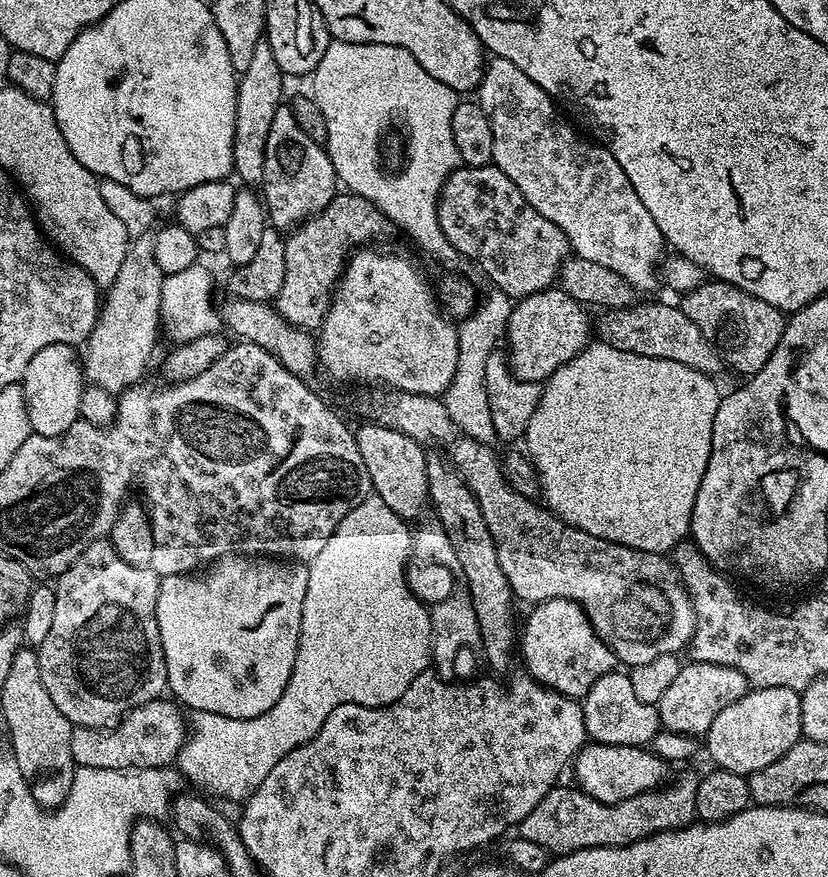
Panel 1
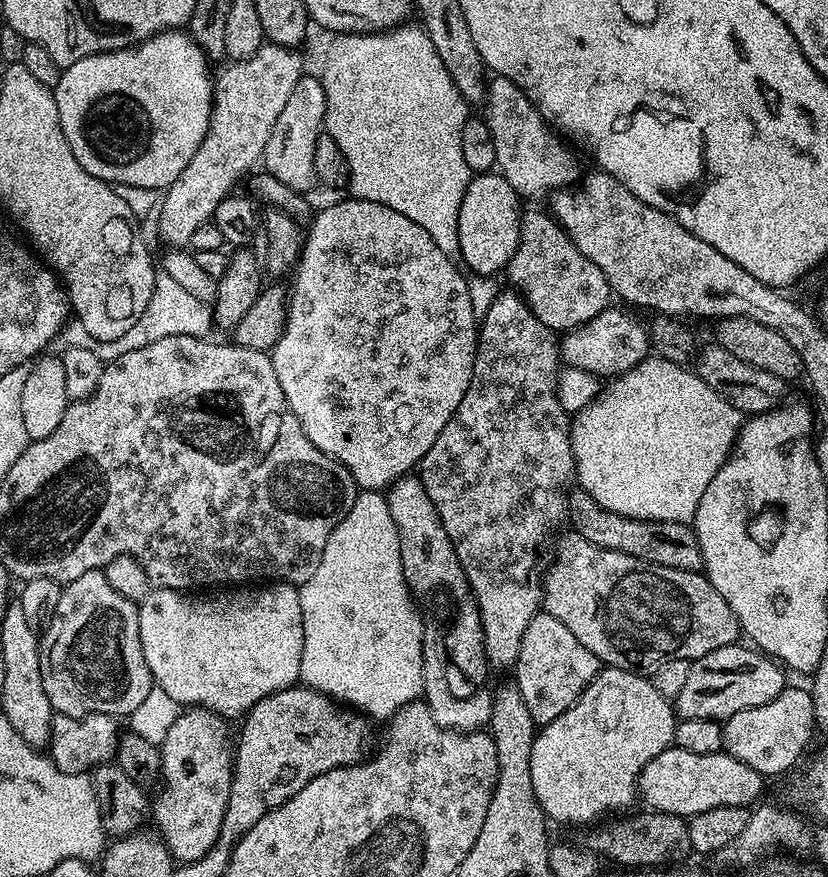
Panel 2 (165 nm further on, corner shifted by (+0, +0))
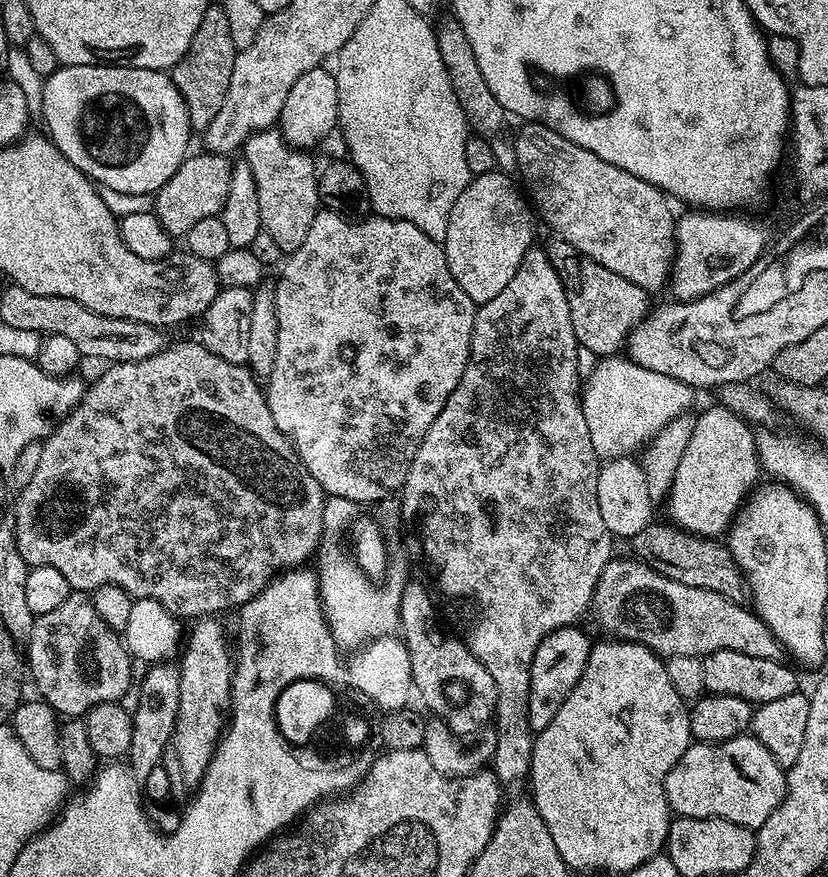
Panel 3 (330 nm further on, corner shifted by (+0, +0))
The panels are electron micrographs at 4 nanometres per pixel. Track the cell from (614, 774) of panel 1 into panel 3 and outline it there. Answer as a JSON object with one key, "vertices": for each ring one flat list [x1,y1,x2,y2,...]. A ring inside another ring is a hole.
{"vertices":[[745,734,721,744,693,742,686,754,678,758,674,770,666,774,664,789,668,807,677,817,722,818,726,822,734,822,738,826,755,830,762,826,762,822,766,822,766,818,770,818,770,814,774,814,774,810,780,808,787,785,785,769,780,767,774,754,770,754,770,750,766,750,766,746,762,746,762,742,758,742,755,736]]}

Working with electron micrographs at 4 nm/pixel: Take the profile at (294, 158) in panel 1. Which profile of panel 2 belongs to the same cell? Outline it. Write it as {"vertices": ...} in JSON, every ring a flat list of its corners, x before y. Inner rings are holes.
{"vertices":[[305,74,290,90,290,98,278,114,278,122,274,122,274,130,270,130,270,142,266,142,266,150,262,157,263,171,274,174,278,182,286,182,301,194,307,193,311,184,317,183,314,174,314,142,325,131,324,111,326,110,326,96,323,79,319,75]]}

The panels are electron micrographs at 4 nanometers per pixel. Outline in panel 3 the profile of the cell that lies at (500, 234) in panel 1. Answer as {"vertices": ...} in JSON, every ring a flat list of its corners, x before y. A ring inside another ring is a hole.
{"vertices":[[552,238,546,244,546,251,566,290,577,344,585,353,593,352,596,358,617,355,625,347,632,329,637,328,648,315,650,293,642,290,642,286,634,286,634,282,626,282,622,274,614,274,614,270,606,270,606,266,584,259,574,246,570,246,570,242]]}

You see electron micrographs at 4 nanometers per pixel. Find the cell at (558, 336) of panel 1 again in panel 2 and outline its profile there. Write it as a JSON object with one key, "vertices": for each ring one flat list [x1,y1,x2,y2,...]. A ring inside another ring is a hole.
{"vertices":[[609,306,602,314,590,318,582,326,563,333,559,341,560,355,569,368,586,370,598,378,615,378,638,366,649,355,650,332,628,312]]}

